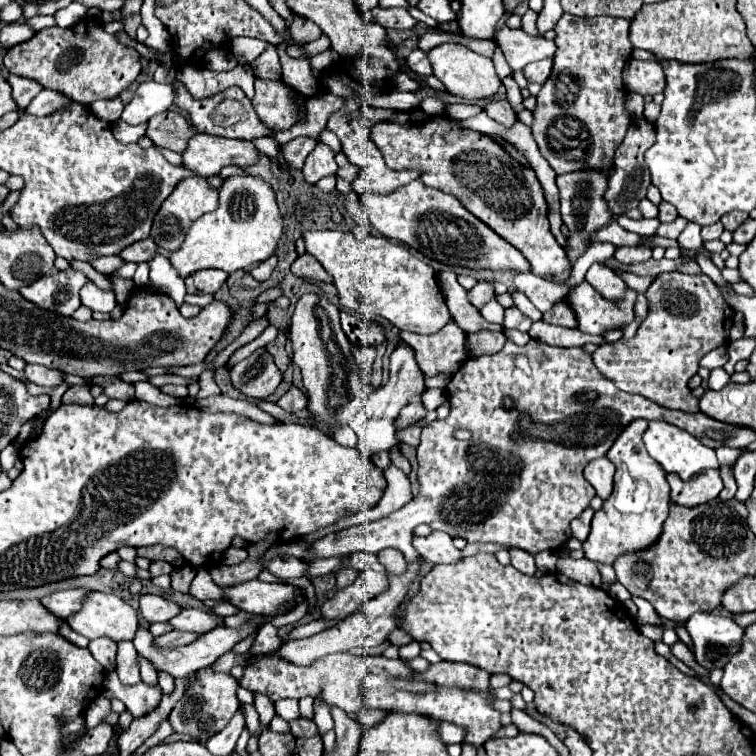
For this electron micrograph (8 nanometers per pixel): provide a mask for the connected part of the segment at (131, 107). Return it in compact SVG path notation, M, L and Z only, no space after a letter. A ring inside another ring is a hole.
M154 80L142 82L130 104L124 106L122 120L128 124L148 122L152 116L172 110L176 104L176 88L172 84L158 84Z

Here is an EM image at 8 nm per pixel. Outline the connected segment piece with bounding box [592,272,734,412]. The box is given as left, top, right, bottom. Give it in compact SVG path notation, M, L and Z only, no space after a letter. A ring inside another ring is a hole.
M682 272L660 274L654 278L650 288L646 290L646 300L648 300L648 316L640 324L636 336L628 342L620 340L614 344L598 346L596 352L592 354L594 366L608 380L612 380L620 390L624 390L628 394L640 394L664 408L698 412L698 398L694 398L690 394L688 380L698 372L698 360L706 352L726 344L734 310L730 306L726 306L726 300L722 298L718 286L706 274L698 274L698 276L690 276L690 274L682 274Z

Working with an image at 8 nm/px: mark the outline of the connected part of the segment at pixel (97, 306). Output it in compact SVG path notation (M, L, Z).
M88 282L80 288L80 300L84 306L96 312L110 312L116 306L116 298L112 292L100 290L94 282Z

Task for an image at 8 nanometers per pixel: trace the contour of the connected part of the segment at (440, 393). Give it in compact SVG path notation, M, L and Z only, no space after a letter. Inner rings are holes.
M428 388L428 390L424 390L424 394L420 398L422 398L424 410L432 412L432 410L438 408L438 404L446 402L446 390L442 390L442 388Z

